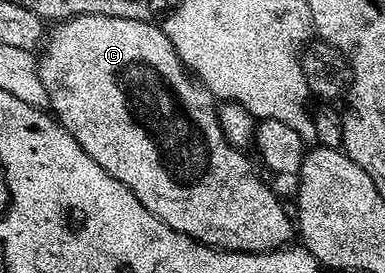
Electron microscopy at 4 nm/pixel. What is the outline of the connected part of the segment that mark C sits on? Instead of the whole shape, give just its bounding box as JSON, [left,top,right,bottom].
[38,16,294,252]

